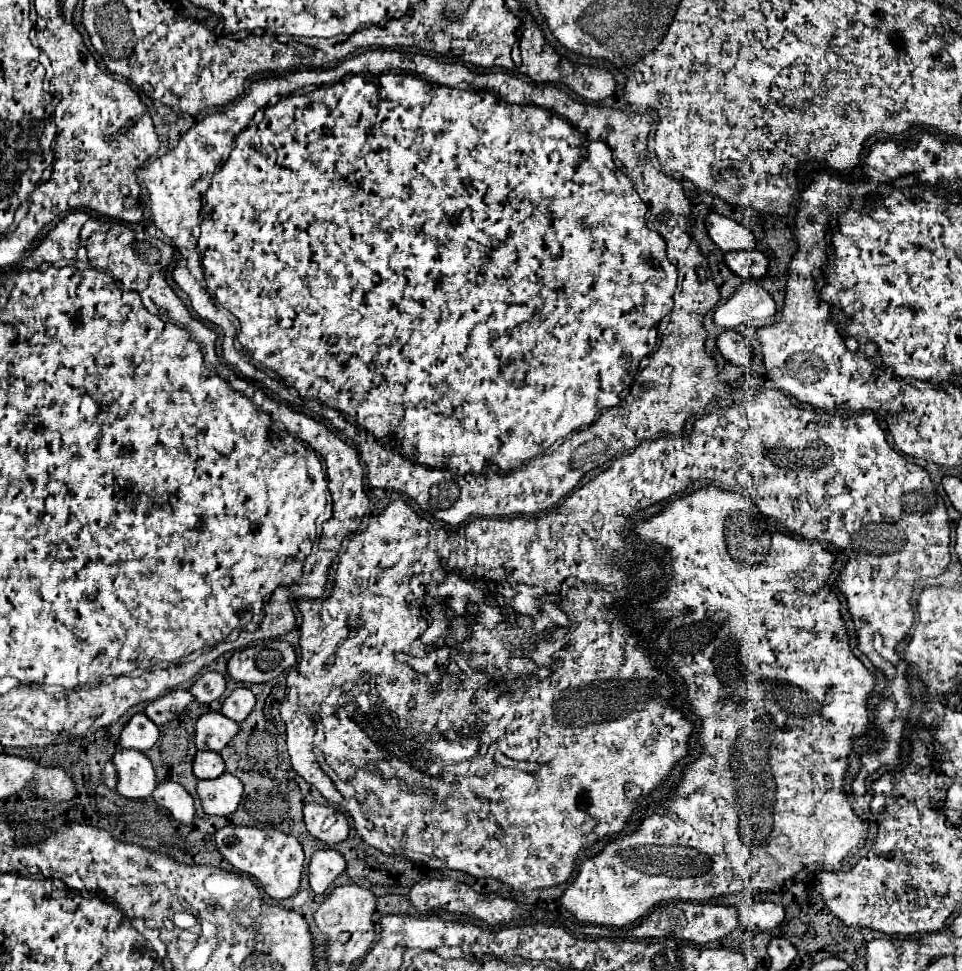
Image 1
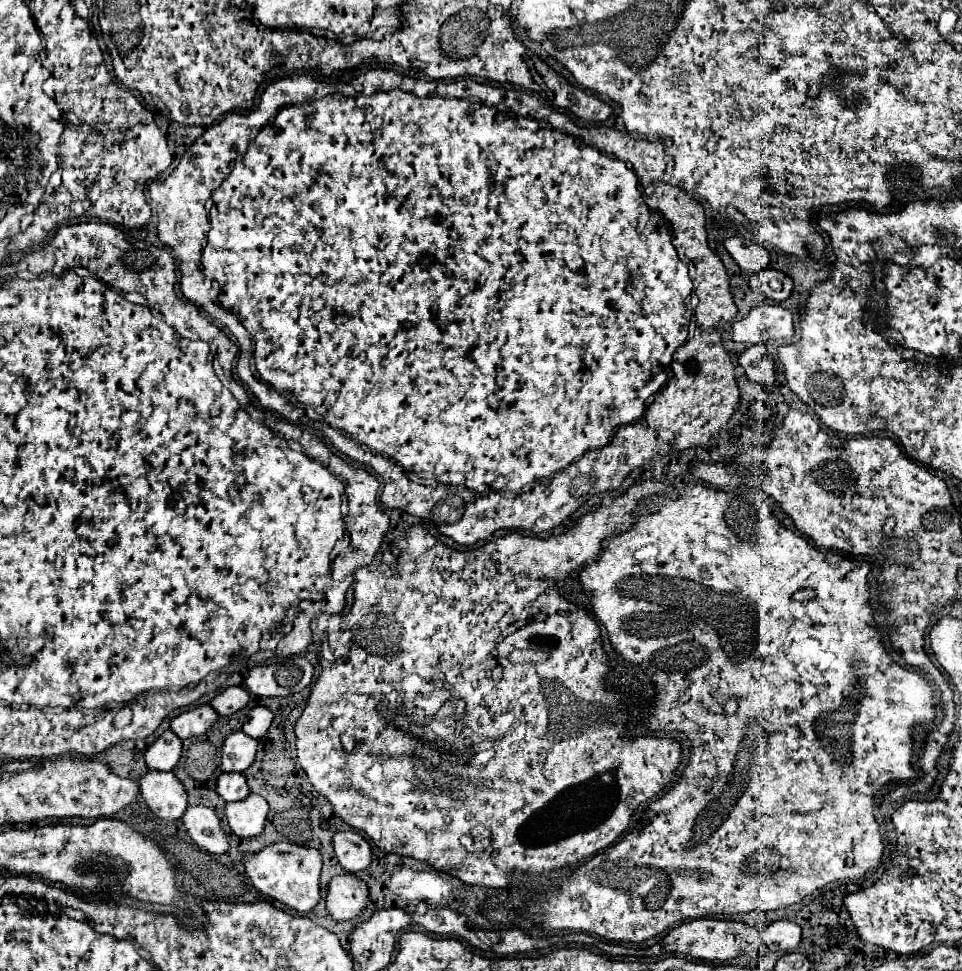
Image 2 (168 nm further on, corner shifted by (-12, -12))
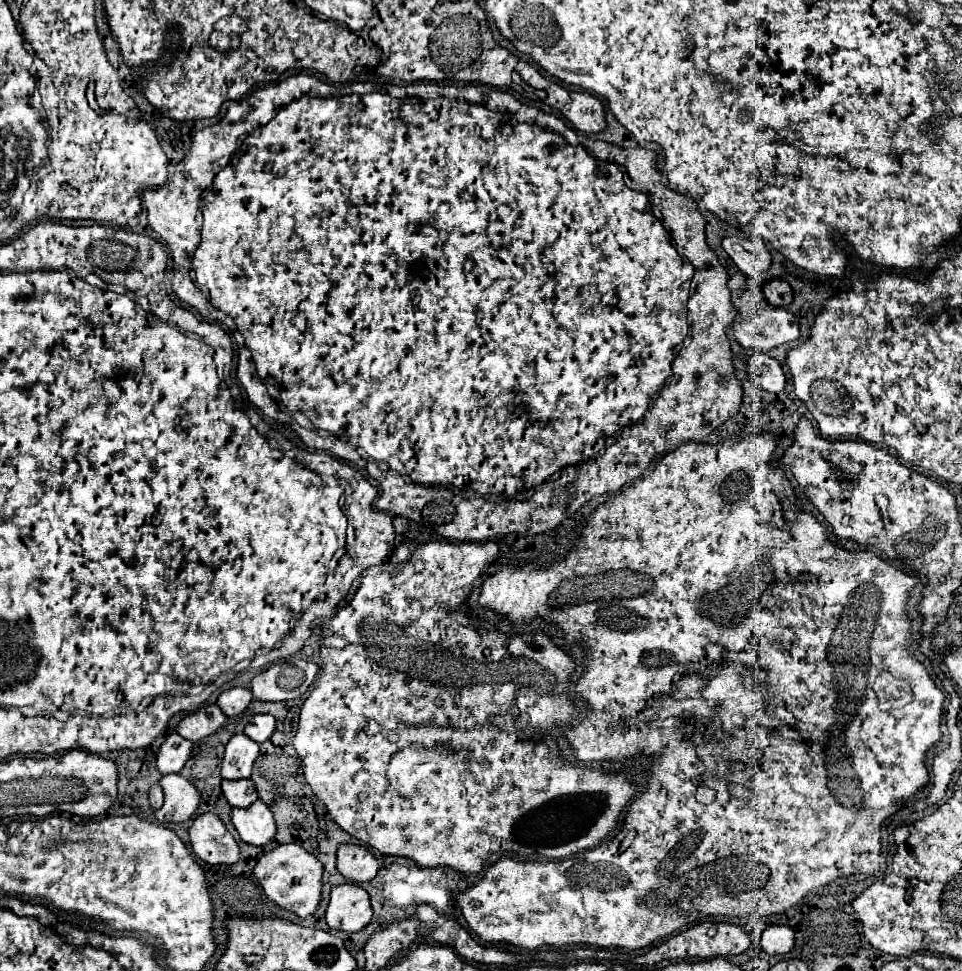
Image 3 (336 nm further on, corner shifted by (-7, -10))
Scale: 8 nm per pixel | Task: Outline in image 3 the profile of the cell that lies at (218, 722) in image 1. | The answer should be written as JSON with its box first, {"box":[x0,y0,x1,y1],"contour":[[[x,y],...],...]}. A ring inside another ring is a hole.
{"box":[222,733,260,779],"contour":[[[244,733],[234,735],[224,751],[222,757],[222,779],[250,779],[252,765],[260,755],[260,745],[246,737]]]}

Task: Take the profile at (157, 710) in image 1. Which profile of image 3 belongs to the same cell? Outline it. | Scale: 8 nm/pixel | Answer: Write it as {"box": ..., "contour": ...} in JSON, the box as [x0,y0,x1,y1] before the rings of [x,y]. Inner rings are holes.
{"box":[176,705,228,743],"contour":[[[204,705],[200,711],[184,717],[180,721],[180,725],[176,727],[176,731],[184,739],[188,739],[192,743],[198,743],[204,737],[216,733],[226,721],[228,721],[228,717],[222,713],[222,709],[218,705]]]}

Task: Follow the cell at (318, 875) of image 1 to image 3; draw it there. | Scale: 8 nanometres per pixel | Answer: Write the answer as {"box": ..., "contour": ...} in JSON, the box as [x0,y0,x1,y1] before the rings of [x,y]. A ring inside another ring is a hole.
{"box":[326,883,372,933],"contour":[[[354,883],[338,885],[330,893],[326,909],[326,923],[330,929],[356,933],[364,929],[372,919],[372,907],[368,893]]]}

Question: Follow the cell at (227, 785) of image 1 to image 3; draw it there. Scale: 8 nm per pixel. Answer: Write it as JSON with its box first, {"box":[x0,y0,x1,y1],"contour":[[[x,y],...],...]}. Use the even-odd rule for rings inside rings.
{"box":[232,799,276,847],"contour":[[[260,799],[246,809],[232,809],[232,823],[244,843],[264,847],[276,835],[276,823],[268,805]]]}

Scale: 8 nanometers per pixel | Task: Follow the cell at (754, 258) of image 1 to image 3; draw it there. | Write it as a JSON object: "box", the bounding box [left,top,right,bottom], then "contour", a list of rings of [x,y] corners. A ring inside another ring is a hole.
{"box":[764,279,792,307],"contour":[[[772,279],[764,285],[764,295],[766,301],[772,307],[788,307],[792,303],[792,289],[784,279]]]}

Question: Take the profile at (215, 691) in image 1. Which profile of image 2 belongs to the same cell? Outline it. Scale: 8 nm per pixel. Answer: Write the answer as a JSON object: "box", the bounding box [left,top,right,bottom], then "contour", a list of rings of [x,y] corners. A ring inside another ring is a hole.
{"box":[211,687,249,715],"contour":[[[227,687],[225,691],[221,691],[219,695],[215,695],[211,699],[211,707],[219,713],[219,715],[233,715],[235,711],[239,711],[241,707],[245,707],[249,703],[249,693],[243,687]]]}

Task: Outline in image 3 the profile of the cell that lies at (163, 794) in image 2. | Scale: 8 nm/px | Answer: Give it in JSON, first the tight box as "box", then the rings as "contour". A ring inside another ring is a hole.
{"box":[154,775,200,825],"contour":[[[164,775],[160,779],[164,789],[164,805],[162,809],[154,811],[154,817],[162,825],[170,823],[184,823],[196,815],[200,805],[200,791],[182,775]]]}

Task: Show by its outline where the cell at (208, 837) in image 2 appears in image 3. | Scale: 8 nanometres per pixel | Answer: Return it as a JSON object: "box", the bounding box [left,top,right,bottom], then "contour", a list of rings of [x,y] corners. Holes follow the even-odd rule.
{"box":[190,813,240,865],"contour":[[[202,813],[190,827],[190,843],[196,857],[210,865],[232,865],[240,859],[240,847],[228,835],[224,823],[214,813]]]}

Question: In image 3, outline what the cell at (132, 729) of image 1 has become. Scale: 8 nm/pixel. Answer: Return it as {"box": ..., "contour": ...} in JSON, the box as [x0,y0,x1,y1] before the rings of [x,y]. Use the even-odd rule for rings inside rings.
{"box":[158,733,194,775],"contour":[[[172,733],[166,737],[164,745],[158,751],[158,769],[160,773],[168,775],[168,773],[180,773],[182,767],[186,765],[186,761],[190,759],[194,751],[192,741],[186,741],[184,737],[180,737],[178,733]]]}

